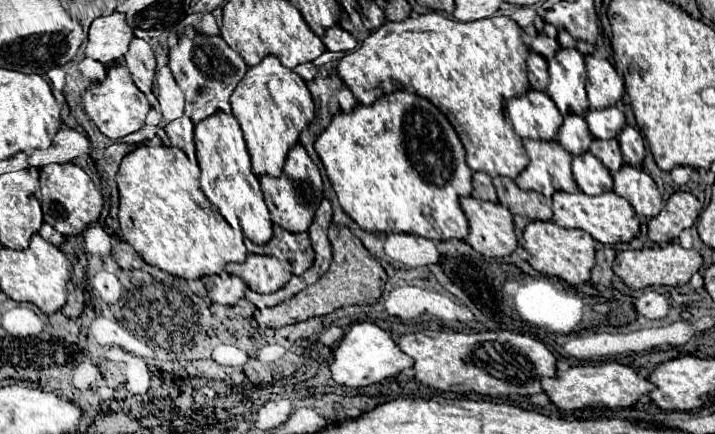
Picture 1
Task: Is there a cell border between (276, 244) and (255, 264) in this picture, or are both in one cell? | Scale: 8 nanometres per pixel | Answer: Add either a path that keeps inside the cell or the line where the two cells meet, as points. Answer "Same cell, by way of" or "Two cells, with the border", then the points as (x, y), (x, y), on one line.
Two cells, with the border (249, 254), (271, 255), (272, 257), (276, 257), (281, 261), (288, 261), (289, 263), (291, 263), (291, 266), (293, 267), (293, 275)

